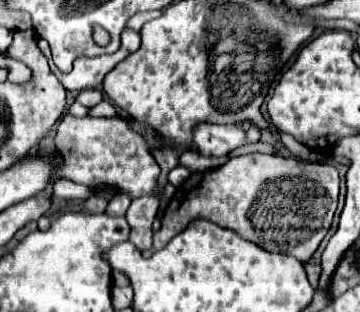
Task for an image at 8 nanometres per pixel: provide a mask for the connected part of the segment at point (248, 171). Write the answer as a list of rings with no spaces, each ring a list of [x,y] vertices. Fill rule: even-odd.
[[[250,152],[250,154],[230,158],[224,166],[206,170],[204,174],[202,172],[190,174],[190,178],[182,186],[176,188],[162,216],[162,226],[156,232],[154,250],[164,248],[178,232],[186,228],[190,220],[206,218],[210,222],[216,222],[218,226],[236,230],[242,238],[256,242],[270,252],[290,254],[298,258],[300,262],[306,262],[312,258],[318,244],[330,230],[336,204],[338,204],[338,184],[340,184],[338,170],[332,164],[298,162],[294,158],[272,156],[272,154],[262,154],[262,152]]]

